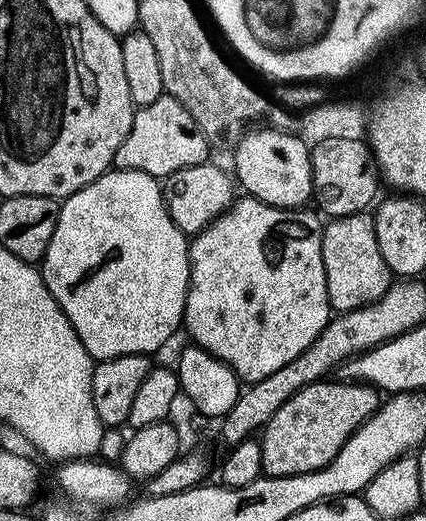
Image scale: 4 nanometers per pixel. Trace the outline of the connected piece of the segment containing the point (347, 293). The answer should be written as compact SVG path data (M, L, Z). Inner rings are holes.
M367 213L331 219L324 226L323 264L327 299L339 313L369 306L378 301L393 283L392 273L385 265L385 257L381 257L381 249L377 249L375 220Z

